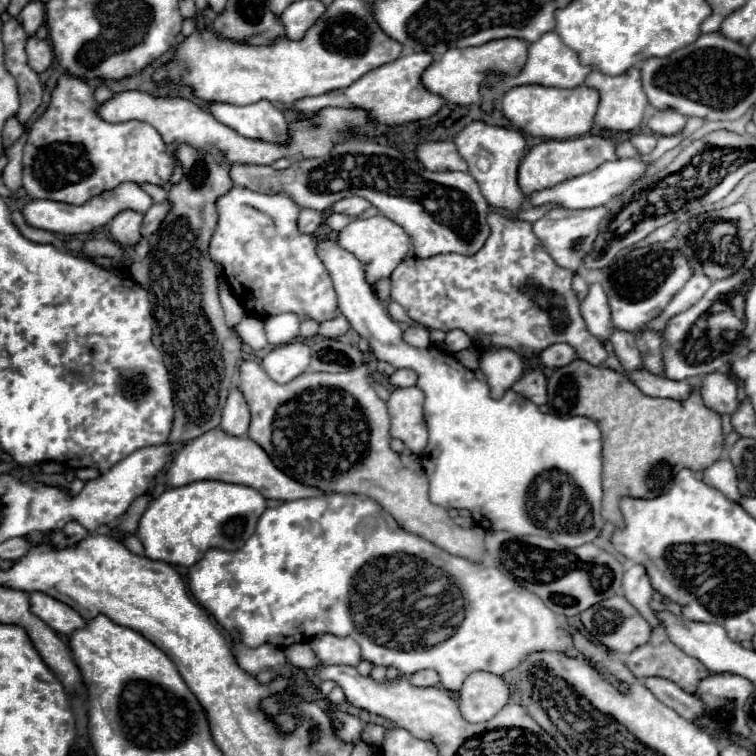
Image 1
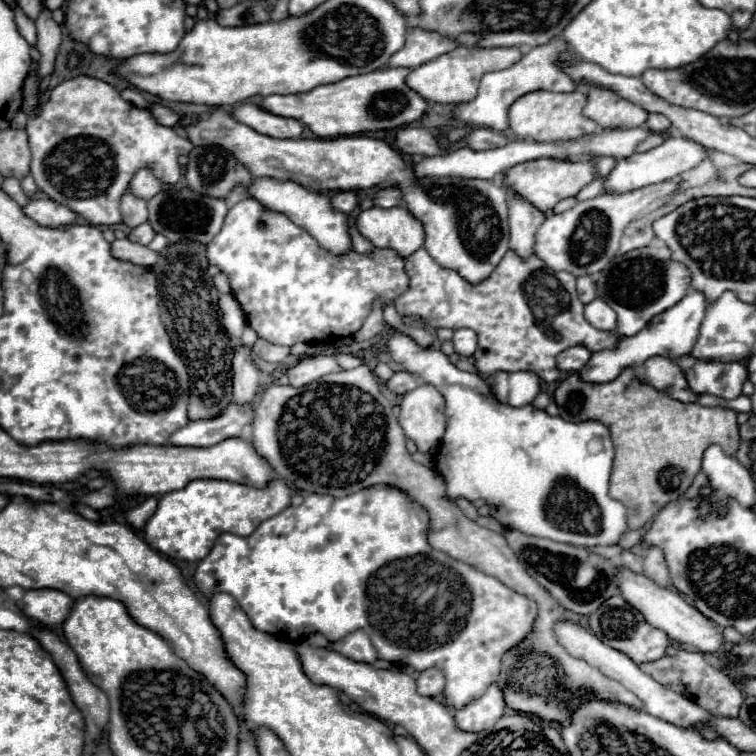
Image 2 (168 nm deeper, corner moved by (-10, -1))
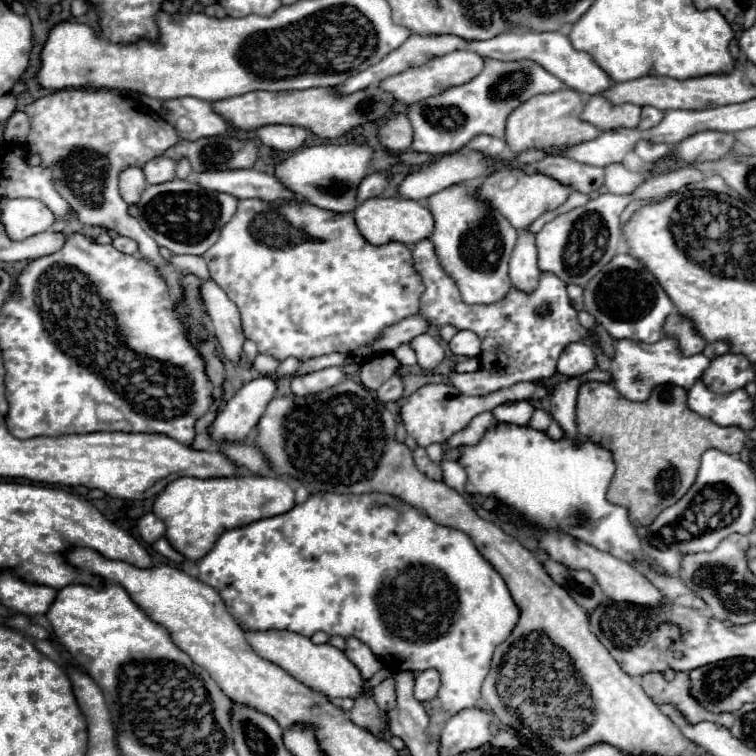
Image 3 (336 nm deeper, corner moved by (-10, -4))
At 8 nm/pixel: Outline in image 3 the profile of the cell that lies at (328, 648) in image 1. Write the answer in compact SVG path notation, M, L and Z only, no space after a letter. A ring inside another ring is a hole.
M356 638L346 640L346 656L358 668L364 680L370 680L378 670L384 668L382 662L372 654L372 650L364 642L358 642Z

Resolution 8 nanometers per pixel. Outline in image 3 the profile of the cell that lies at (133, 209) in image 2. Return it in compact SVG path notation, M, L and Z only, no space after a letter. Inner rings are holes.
M128 166L126 170L122 170L118 174L118 180L120 180L120 196L128 202L128 204L134 204L140 200L140 194L146 190L148 182L144 178L144 172L142 168L138 166Z

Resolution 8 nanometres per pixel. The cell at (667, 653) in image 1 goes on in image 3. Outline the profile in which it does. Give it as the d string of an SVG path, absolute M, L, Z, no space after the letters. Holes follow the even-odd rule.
M678 672L674 680L664 680L662 674L646 674L638 678L638 684L646 690L646 694L656 702L656 704L674 704L676 710L690 722L714 722L718 726L730 728L734 722L734 714L710 714L708 710L702 710L694 698L690 698L690 682L686 672Z

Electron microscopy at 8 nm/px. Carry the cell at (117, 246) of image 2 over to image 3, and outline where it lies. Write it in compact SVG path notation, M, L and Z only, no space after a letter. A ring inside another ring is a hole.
M172 256L170 262L174 262L174 266L180 274L194 274L198 278L208 278L210 276L202 256Z

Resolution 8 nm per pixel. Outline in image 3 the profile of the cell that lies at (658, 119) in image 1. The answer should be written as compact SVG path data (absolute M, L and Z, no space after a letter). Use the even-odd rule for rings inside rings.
M644 106L642 108L642 118L640 118L638 130L648 130L648 128L656 126L662 118L664 118L664 112L662 110L658 110L654 106Z

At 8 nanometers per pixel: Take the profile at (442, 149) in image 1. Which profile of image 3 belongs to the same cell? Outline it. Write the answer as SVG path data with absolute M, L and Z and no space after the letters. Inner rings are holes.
M394 114L378 128L378 140L384 148L392 152L404 152L410 148L414 132L410 130L410 122L404 114Z

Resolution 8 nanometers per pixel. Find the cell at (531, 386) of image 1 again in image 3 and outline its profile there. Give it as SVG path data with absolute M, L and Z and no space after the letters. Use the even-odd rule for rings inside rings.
M536 410L536 412L534 412L534 416L532 416L532 420L530 420L530 428L544 432L544 430L548 428L550 420L552 420L552 418L550 418L550 414L548 414L548 412L544 412L544 410Z

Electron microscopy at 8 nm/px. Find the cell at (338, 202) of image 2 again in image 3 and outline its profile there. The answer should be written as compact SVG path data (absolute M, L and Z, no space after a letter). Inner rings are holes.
M384 172L370 174L370 176L364 178L362 184L358 186L358 202L364 202L366 198L380 196L380 194L388 188L388 182L390 182L390 174L384 174Z

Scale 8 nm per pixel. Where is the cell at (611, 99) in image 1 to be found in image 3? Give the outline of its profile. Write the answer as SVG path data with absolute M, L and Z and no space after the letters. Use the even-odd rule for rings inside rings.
M592 96L584 106L580 118L596 126L600 132L608 132L616 128L636 128L640 122L640 106L634 104L614 106L606 102L606 98L602 96Z

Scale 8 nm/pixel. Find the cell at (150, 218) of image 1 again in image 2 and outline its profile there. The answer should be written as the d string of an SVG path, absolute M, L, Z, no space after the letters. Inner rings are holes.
M142 223L142 227L136 227L130 231L128 239L140 243L140 245L148 245L152 239L154 239L154 229L150 223Z

